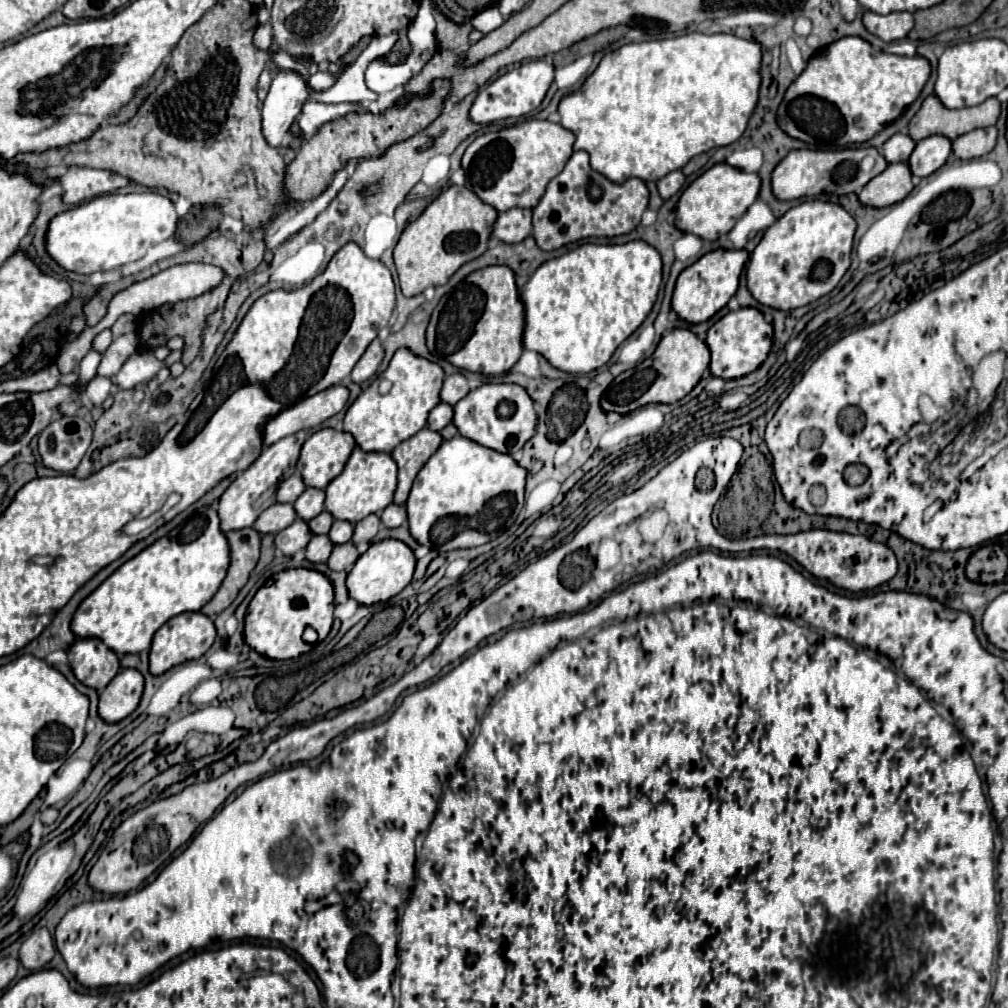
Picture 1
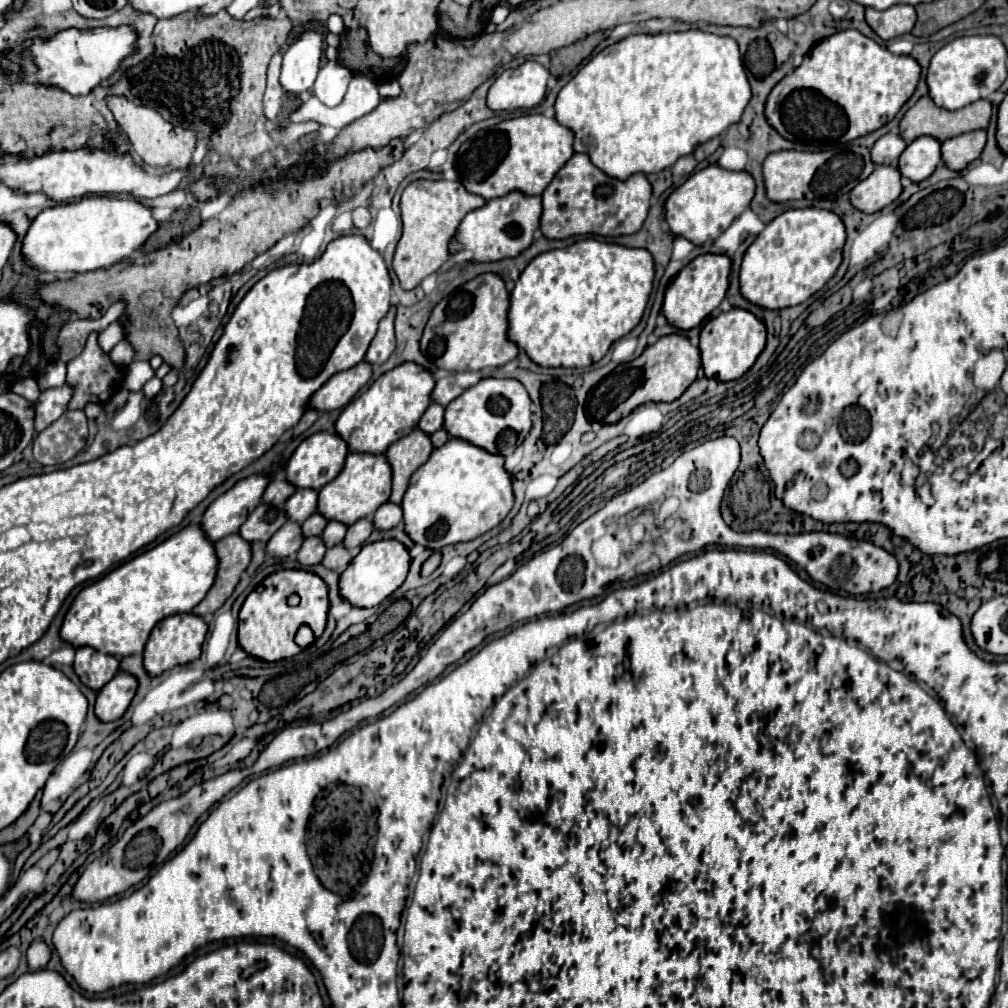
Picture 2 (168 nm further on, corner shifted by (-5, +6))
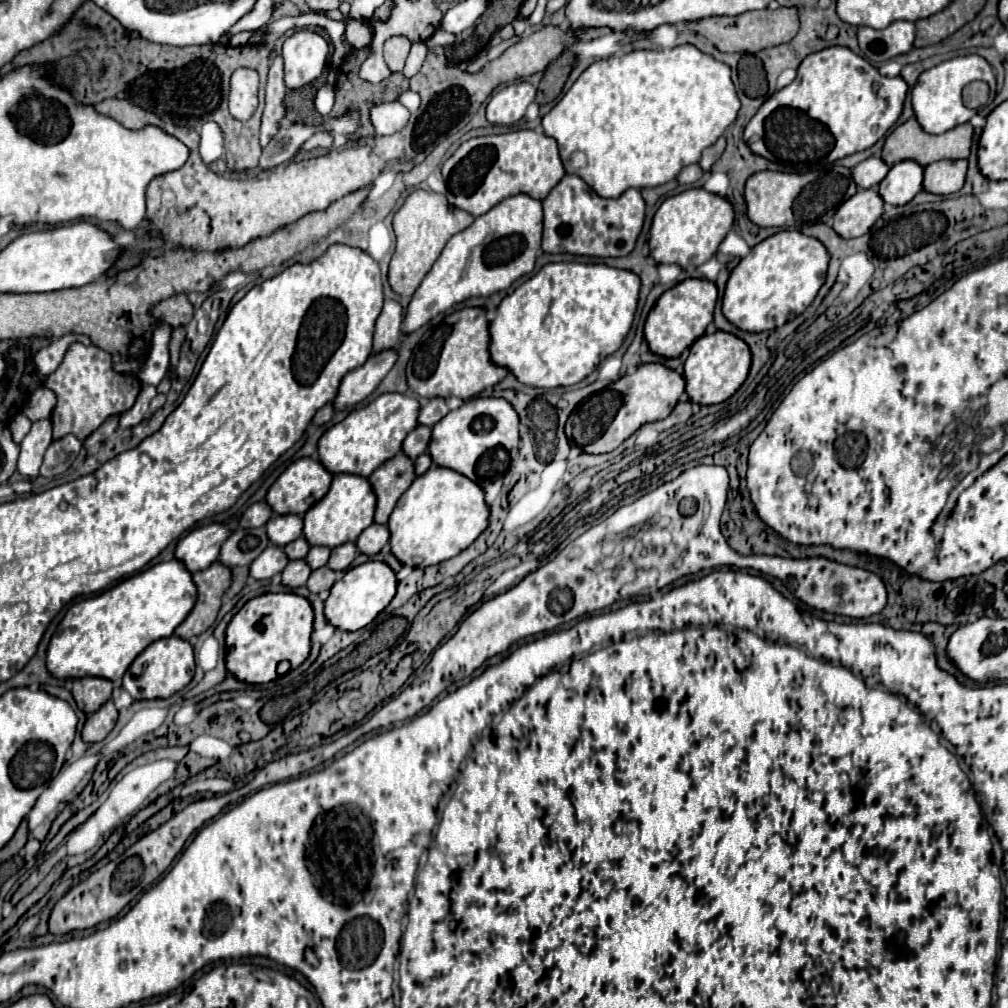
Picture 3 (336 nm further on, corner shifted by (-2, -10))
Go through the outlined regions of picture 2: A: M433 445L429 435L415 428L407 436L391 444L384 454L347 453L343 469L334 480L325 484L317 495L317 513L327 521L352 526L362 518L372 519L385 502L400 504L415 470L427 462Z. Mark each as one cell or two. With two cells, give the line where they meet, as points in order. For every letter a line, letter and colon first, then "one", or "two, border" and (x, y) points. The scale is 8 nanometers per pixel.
A: two, border (384, 454), (391, 473), (391, 488), (388, 501)

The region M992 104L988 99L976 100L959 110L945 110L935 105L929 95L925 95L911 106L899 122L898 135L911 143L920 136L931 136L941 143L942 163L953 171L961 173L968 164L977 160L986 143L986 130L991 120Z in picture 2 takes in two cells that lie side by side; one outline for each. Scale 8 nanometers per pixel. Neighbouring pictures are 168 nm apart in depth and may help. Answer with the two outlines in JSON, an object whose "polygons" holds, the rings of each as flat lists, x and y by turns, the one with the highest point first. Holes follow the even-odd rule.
{"polygons":[[[925,95,917,100,914,106,911,106,899,122,898,135,905,140,906,143,911,143,920,136,931,136,932,139,943,143,945,140,961,136,967,132,979,131,987,129,989,120,991,120,992,104,988,99,976,100,972,104,968,104,959,110,945,110,935,105,929,95]],[[986,130,967,132,941,143,942,163,953,171,961,173,968,164,977,160,986,143]]]}

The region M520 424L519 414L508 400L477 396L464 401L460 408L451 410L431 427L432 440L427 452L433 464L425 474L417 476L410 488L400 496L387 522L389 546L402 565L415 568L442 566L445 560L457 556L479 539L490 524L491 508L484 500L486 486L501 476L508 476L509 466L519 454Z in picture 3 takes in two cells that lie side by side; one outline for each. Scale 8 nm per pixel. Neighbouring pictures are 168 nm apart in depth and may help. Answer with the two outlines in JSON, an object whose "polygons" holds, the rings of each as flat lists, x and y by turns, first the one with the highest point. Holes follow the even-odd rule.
{"polygons":[[[475,397,464,401,464,404,448,412,440,422,434,424,432,429,432,440,428,446,428,454,433,463,445,468,452,468,460,474,464,474,469,480,477,482,483,488,498,480,501,476,508,476,509,466,514,458,519,454,520,434,519,426,521,419,512,404,508,400,500,397]],[[433,463,432,466,416,480,402,496,398,499,396,507,387,522,390,529,389,546,392,554,400,560,402,565,415,568,426,568,430,566,442,566,445,560,450,560,463,550,470,547,490,524,491,508,486,503,486,489,477,482,469,480,464,474,445,468]]]}

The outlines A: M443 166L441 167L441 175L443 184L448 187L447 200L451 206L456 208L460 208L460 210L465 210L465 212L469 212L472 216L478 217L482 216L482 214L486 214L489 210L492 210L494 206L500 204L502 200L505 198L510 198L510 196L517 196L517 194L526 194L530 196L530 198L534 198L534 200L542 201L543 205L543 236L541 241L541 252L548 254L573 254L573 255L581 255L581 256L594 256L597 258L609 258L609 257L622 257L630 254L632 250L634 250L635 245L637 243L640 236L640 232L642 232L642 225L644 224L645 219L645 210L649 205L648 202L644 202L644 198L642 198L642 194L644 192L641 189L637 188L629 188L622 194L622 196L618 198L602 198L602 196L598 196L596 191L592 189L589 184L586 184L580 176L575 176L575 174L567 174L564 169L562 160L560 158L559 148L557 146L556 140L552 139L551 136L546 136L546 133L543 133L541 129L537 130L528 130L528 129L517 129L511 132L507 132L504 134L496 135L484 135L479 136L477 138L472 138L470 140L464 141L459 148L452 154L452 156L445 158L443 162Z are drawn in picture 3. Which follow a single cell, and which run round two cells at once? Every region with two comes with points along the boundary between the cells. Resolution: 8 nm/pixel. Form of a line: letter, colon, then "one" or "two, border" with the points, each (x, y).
A: two, border (566, 173), (551, 188), (543, 201)

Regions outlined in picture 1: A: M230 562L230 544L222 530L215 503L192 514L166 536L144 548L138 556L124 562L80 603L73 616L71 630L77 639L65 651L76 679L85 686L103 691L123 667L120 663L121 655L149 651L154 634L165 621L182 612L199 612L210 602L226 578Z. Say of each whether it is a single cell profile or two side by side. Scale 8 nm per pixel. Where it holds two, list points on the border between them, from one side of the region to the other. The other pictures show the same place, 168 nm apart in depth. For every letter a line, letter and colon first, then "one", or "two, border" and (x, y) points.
A: two, border (77, 637), (99, 637), (119, 657)

